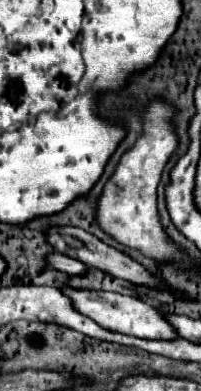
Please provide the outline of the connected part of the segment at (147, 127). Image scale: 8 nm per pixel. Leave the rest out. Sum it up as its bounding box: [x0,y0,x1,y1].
[97,101,185,263]

